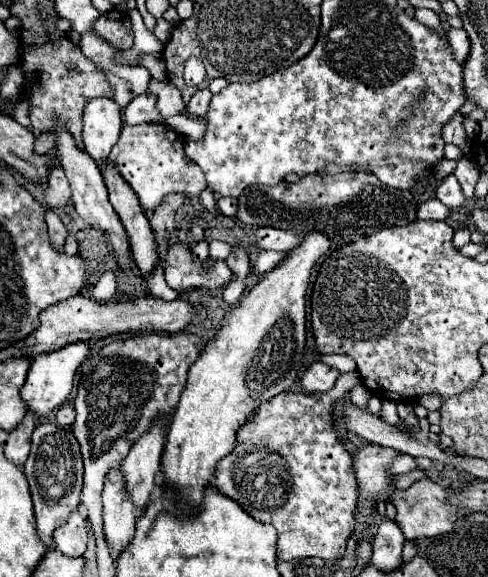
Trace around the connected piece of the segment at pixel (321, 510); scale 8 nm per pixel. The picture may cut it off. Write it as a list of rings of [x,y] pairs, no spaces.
[[[357,371],[341,373],[335,387],[327,393],[281,393],[271,401],[265,401],[255,411],[255,419],[245,423],[237,433],[235,449],[219,461],[215,473],[215,489],[225,497],[233,499],[247,511],[255,521],[269,523],[279,533],[277,557],[281,561],[321,557],[325,561],[341,559],[345,553],[347,539],[353,535],[355,509],[357,509],[357,481],[351,467],[351,453],[341,443],[339,431],[335,429],[335,407],[341,399],[361,383]]]

